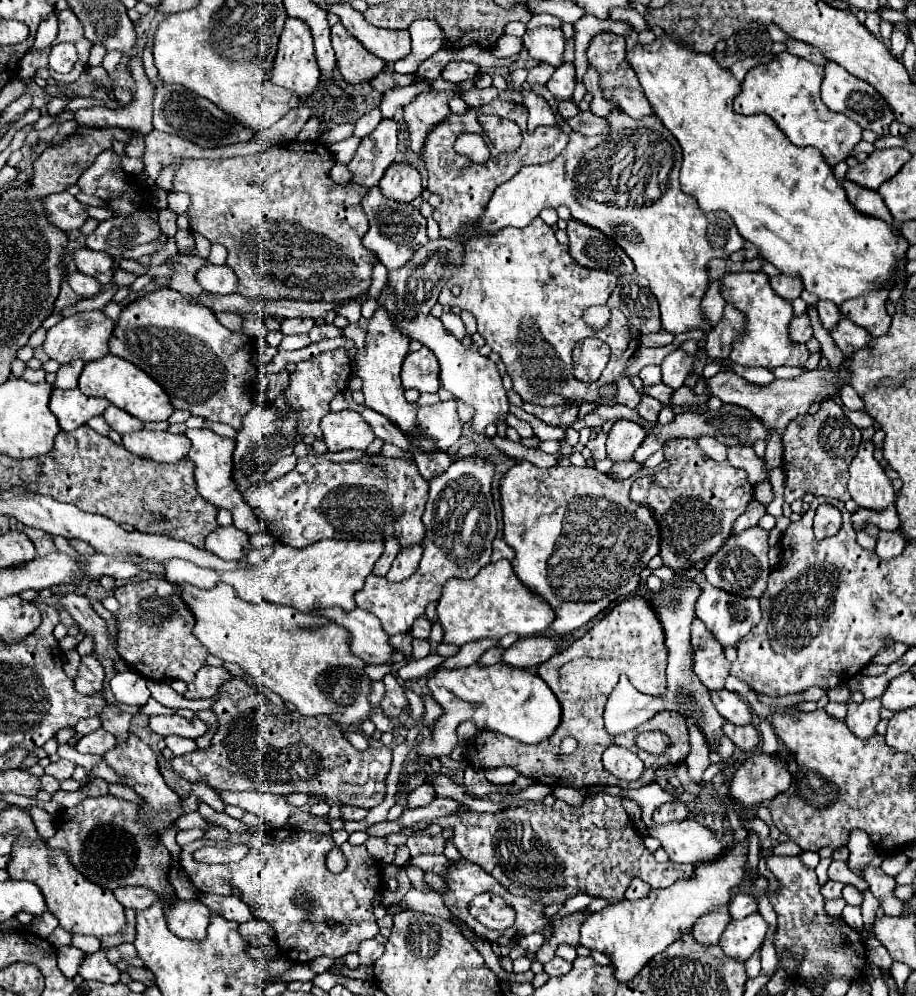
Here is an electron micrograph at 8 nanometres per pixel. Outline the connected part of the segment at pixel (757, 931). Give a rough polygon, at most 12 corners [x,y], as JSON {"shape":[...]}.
{"shape":[[760,913],[730,921],[720,937],[728,957],[746,961],[768,923]]}

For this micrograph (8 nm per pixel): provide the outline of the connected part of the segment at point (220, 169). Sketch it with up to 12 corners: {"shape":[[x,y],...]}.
{"shape":[[322,143],[180,159],[190,229],[238,289],[370,289],[362,185]]}

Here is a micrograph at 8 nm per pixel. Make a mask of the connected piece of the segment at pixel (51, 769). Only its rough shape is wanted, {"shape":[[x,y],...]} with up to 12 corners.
{"shape":[[60,759],[44,769],[58,781],[70,779],[74,763]]}

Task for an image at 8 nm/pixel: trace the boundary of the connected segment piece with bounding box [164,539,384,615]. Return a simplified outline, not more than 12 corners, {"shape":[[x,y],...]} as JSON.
{"shape":[[384,541],[276,543],[218,573],[166,561],[170,583],[232,585],[250,603],[316,615],[356,607]]}

